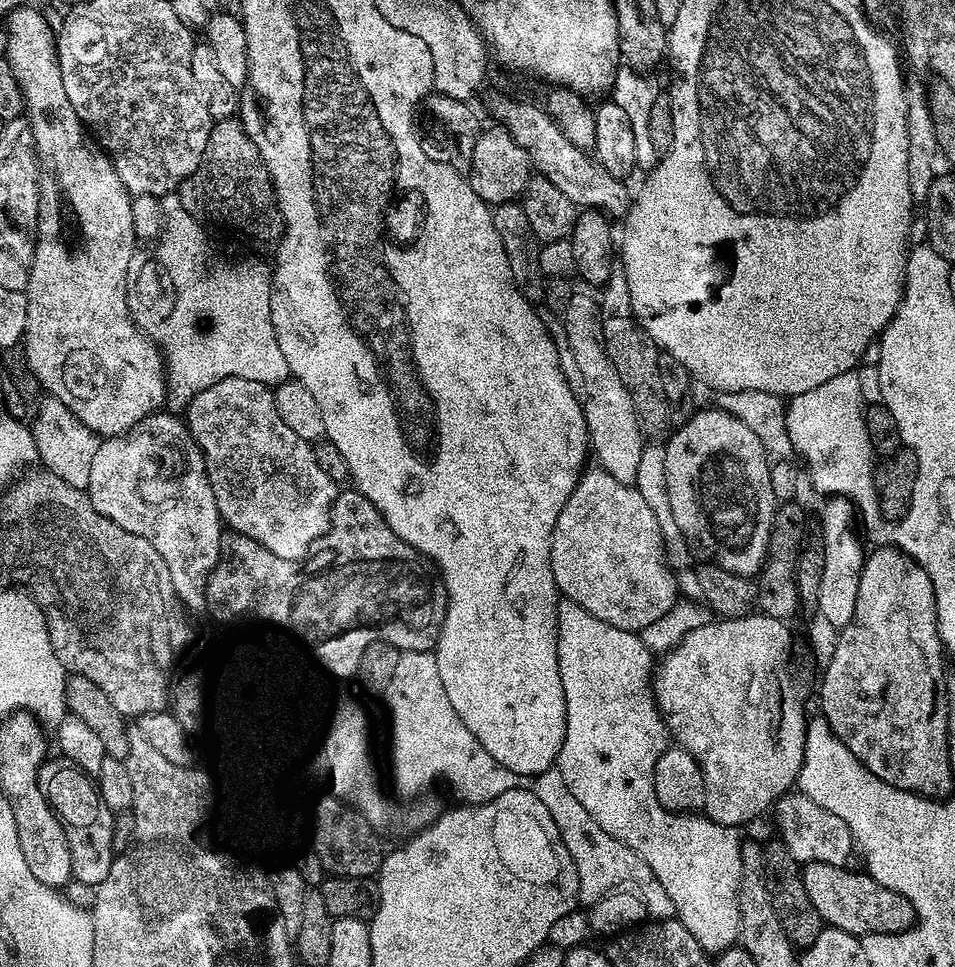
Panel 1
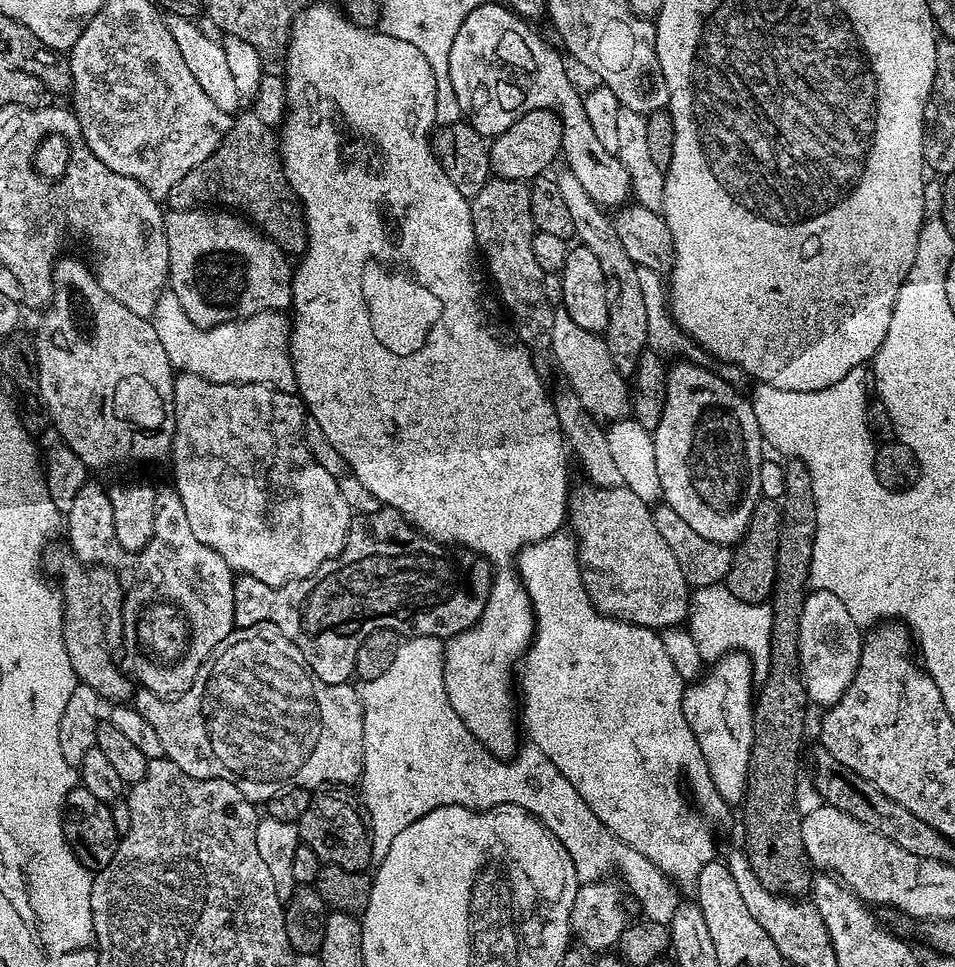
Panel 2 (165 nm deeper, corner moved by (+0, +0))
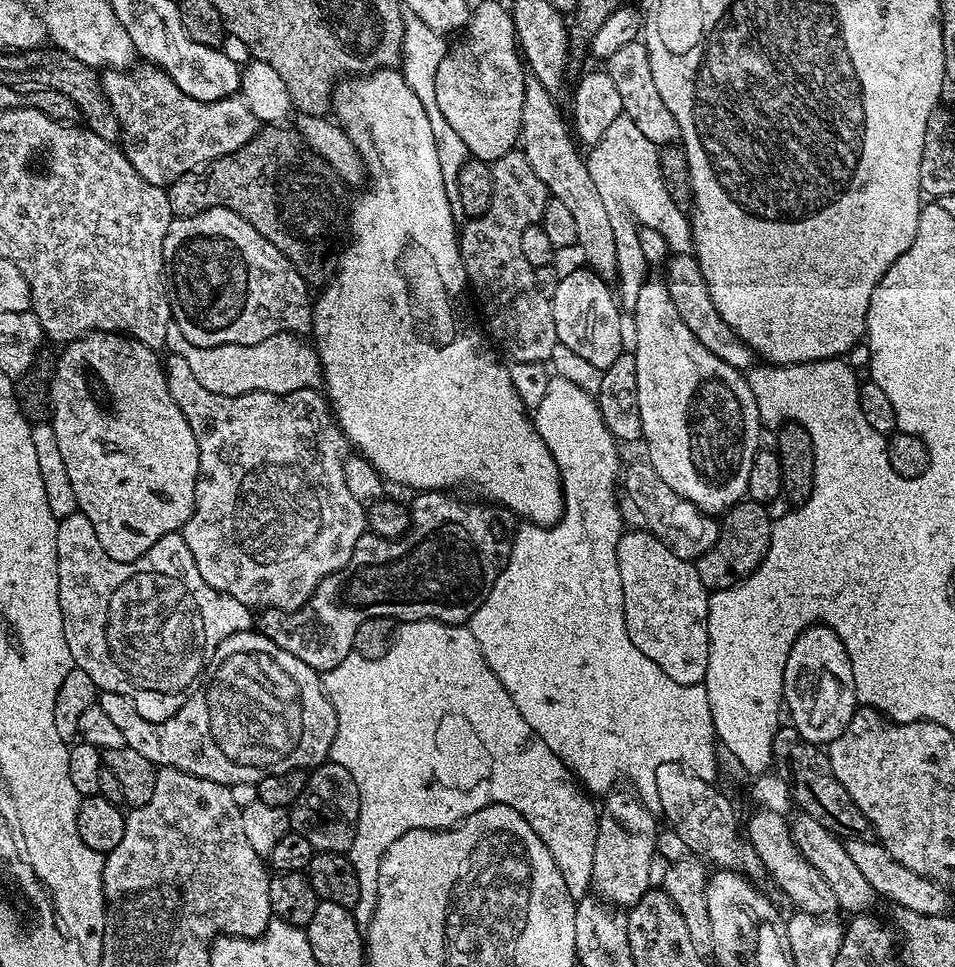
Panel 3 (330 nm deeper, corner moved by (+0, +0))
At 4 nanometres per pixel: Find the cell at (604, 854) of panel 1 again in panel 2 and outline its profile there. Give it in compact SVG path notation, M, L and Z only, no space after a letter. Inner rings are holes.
M414 636L405 639L400 645L398 654L394 654L394 663L386 669L386 674L381 674L373 680L363 681L358 688L362 714L364 715L362 718L364 761L362 762L362 772L358 781L358 788L360 788L358 796L362 801L368 827L372 834L372 864L379 866L382 858L386 858L386 853L390 850L390 842L394 842L394 838L398 838L398 834L402 834L402 830L406 830L406 826L418 822L418 818L422 818L422 814L430 814L430 810L438 810L438 806L453 804L454 806L466 806L467 808L483 810L496 808L499 804L517 804L519 808L525 808L529 814L536 817L537 820L541 820L560 839L562 846L566 846L566 850L570 854L570 862L574 862L574 874L581 885L605 879L609 875L607 872L617 864L618 867L624 868L624 880L628 883L629 890L632 891L631 895L642 905L643 915L649 921L668 926L674 918L674 912L678 910L682 903L682 896L676 893L678 888L672 877L665 876L662 870L658 870L658 866L654 866L654 862L650 862L650 858L638 854L638 850L627 848L613 832L606 830L606 826L602 826L602 822L598 822L598 818L594 818L594 810L590 810L590 806L586 806L586 802L582 802L582 794L578 794L578 790L574 790L574 786L570 786L570 782L566 782L566 778L562 778L558 766L554 766L554 762L550 762L550 758L546 758L546 754L542 754L542 750L531 746L521 747L514 758L507 760L489 754L474 738L474 734L470 734L470 730L466 730L462 718L458 718L458 714L454 714L454 706L450 706L450 698L446 694L446 686L444 685L444 645L445 641L433 636Z

